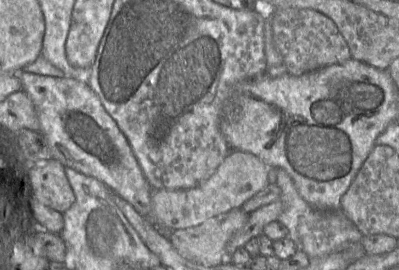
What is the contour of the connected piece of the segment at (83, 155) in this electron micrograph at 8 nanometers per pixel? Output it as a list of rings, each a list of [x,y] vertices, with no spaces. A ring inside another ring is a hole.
[[[26,71],[17,73],[22,89],[31,98],[52,159],[103,182],[150,219],[152,187],[145,178],[131,146],[88,84],[69,77],[51,77]]]

